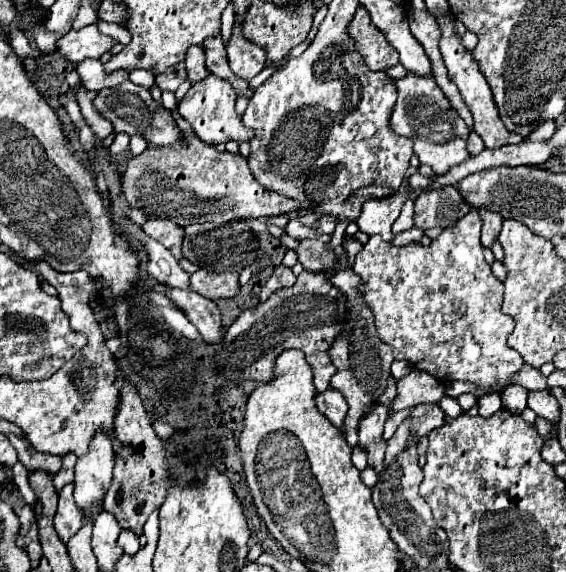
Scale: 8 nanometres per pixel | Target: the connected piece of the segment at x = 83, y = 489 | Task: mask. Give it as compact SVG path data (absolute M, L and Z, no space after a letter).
M98 432L90 442L90 452L78 458L76 480L74 480L74 500L84 514L98 514L94 506L102 504L104 494L110 488L114 468L114 452L110 438Z

